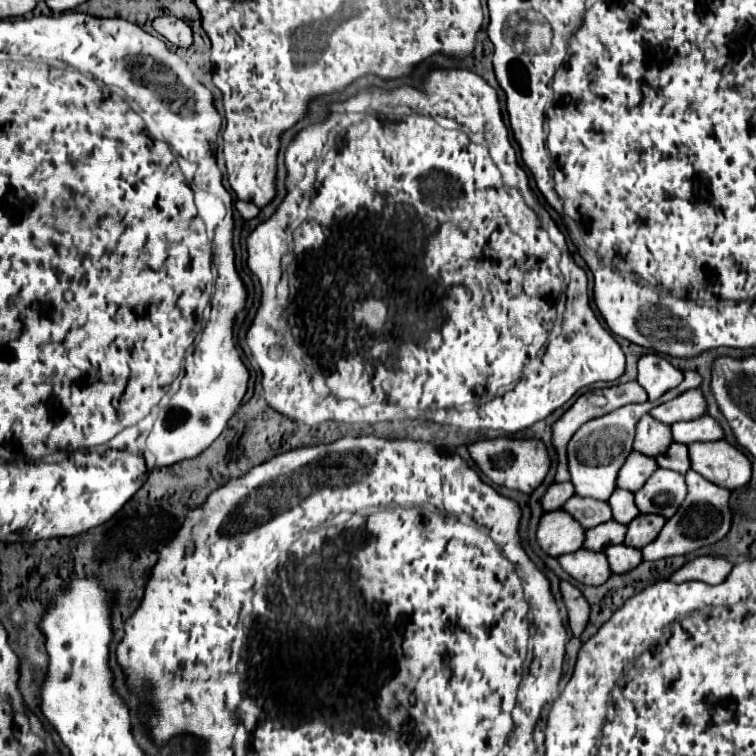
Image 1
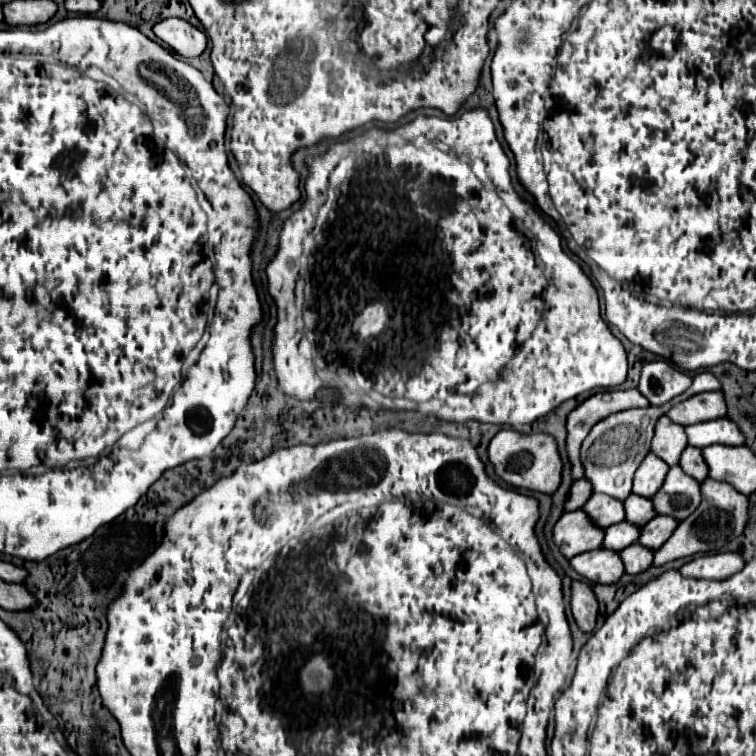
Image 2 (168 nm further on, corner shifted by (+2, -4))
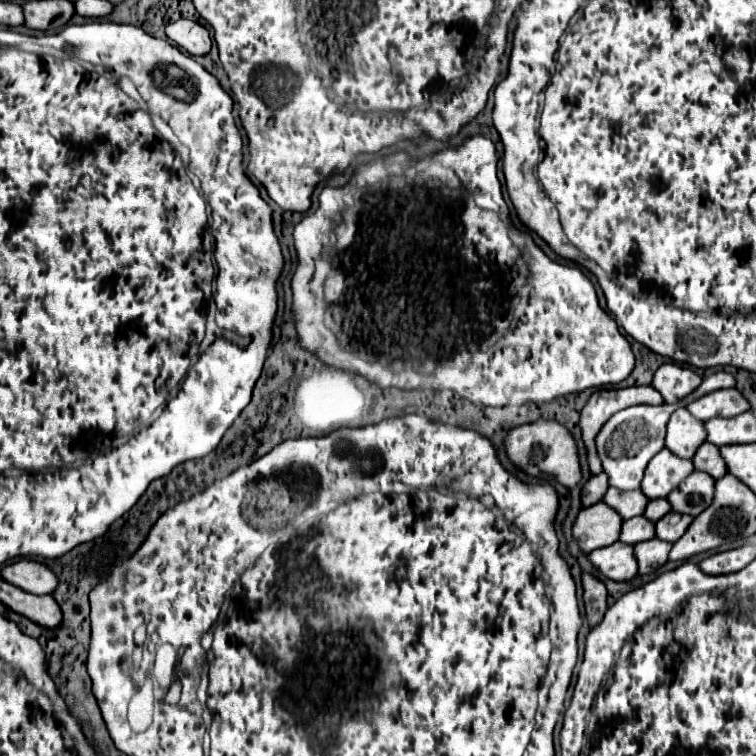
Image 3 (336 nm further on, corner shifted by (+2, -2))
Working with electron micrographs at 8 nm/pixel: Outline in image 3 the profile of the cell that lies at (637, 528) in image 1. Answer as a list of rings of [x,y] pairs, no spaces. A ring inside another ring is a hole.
[[[668,512],[666,516],[662,516],[656,522],[656,538],[664,540],[664,542],[676,542],[686,528],[690,526],[694,518],[686,516],[686,514],[678,514],[678,512]]]

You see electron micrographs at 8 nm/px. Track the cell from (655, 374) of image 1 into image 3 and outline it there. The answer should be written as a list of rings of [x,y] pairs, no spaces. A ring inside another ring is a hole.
[[[662,364],[654,372],[652,388],[656,388],[662,394],[666,404],[674,404],[684,396],[688,396],[700,382],[702,378],[688,368],[676,364]]]

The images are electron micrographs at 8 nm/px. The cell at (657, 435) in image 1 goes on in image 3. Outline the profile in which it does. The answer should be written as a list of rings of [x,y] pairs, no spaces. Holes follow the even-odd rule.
[[[678,408],[668,422],[664,446],[680,458],[692,458],[702,442],[704,442],[704,424],[694,416],[690,416],[686,408]]]

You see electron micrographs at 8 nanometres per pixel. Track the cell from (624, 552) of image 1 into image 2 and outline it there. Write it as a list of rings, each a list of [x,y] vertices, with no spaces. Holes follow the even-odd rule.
[[[632,544],[628,548],[624,548],[620,552],[622,556],[622,562],[626,566],[626,572],[628,574],[638,574],[638,572],[644,572],[652,566],[652,560],[654,560],[654,550],[642,546],[642,544]]]

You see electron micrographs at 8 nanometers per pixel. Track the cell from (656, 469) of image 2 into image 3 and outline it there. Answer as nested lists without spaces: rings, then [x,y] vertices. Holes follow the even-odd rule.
[[[664,448],[650,460],[646,468],[642,492],[648,498],[666,498],[692,470],[692,460],[682,460]]]

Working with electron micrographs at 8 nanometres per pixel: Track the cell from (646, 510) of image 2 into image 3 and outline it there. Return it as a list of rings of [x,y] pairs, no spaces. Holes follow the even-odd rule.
[[[658,498],[658,500],[650,500],[648,502],[648,508],[644,510],[644,516],[650,520],[650,522],[656,522],[660,520],[664,514],[670,512],[670,504],[664,500],[664,498]]]

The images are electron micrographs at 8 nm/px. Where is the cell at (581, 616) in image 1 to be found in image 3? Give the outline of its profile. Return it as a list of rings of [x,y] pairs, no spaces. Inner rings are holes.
[[[582,574],[582,588],[584,588],[582,598],[584,598],[584,608],[586,608],[586,620],[590,628],[594,628],[606,612],[606,588],[598,578],[590,574]]]

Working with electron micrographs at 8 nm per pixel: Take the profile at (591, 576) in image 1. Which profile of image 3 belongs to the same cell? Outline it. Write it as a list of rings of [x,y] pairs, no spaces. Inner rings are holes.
[[[614,542],[612,546],[590,552],[588,560],[592,562],[594,568],[598,568],[600,574],[616,582],[630,580],[638,572],[638,564],[634,558],[634,546],[628,546],[622,542]]]

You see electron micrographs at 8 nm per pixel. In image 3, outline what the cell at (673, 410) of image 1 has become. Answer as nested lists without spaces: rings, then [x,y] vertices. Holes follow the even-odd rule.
[[[728,388],[728,390],[710,392],[710,394],[694,400],[686,408],[692,416],[696,416],[696,420],[706,422],[708,418],[716,418],[716,416],[722,416],[722,418],[738,416],[738,414],[746,412],[750,406],[736,388]]]

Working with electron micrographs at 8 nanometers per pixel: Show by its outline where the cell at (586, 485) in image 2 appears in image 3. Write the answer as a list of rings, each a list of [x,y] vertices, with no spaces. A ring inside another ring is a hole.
[[[604,472],[590,476],[590,480],[582,488],[582,496],[580,496],[582,506],[592,506],[592,504],[600,502],[600,498],[604,496],[606,490],[608,490],[608,476]]]

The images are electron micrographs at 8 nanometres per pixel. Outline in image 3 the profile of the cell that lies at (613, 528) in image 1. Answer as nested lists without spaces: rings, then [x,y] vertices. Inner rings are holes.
[[[634,516],[634,518],[622,522],[620,542],[634,546],[634,544],[644,542],[648,538],[654,538],[654,522],[646,520],[644,516]]]

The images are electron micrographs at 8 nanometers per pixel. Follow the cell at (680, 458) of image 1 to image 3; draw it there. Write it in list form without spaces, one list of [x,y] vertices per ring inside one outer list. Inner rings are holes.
[[[704,442],[696,450],[692,462],[694,462],[694,468],[696,470],[708,472],[714,480],[718,480],[718,478],[722,478],[726,474],[726,464],[724,464],[724,460],[722,460],[722,456],[718,452],[718,446],[714,446],[714,444]]]

